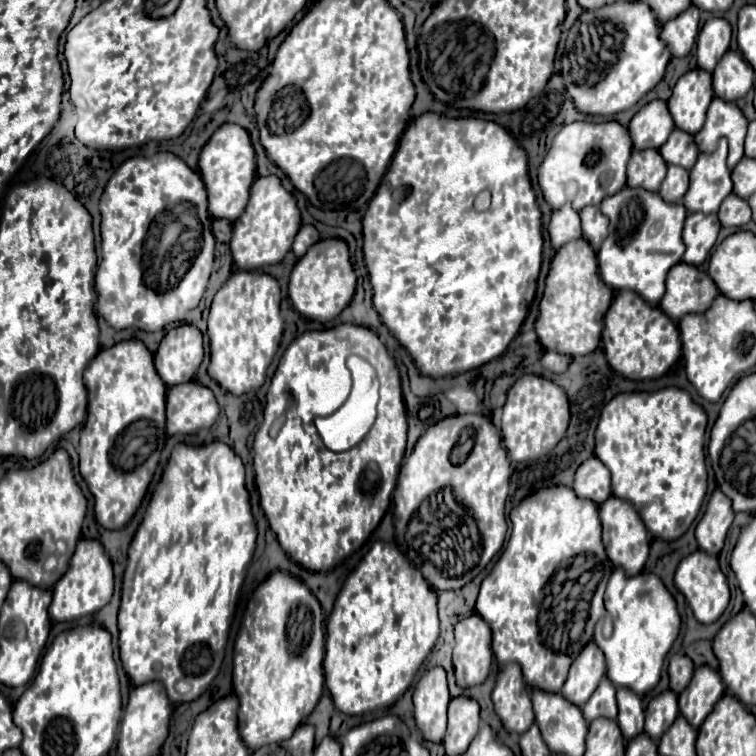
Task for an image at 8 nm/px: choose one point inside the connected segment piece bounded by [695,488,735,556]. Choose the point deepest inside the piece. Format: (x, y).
(711, 532)

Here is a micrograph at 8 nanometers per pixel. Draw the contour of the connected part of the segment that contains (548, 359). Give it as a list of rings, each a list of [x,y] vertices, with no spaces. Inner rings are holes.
[[[545,352],[543,358],[541,358],[543,368],[547,368],[549,372],[555,372],[555,374],[563,374],[567,370],[569,362],[571,362],[569,356],[563,356],[563,354],[557,354],[557,352]]]

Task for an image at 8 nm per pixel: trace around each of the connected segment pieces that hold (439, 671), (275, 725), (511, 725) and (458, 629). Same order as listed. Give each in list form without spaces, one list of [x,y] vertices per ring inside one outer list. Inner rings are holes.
[[[431,668],[419,680],[413,692],[415,704],[415,722],[429,742],[441,742],[447,728],[447,706],[449,706],[449,690],[443,668]]]
[[[273,572],[249,600],[249,624],[235,646],[233,656],[233,688],[239,698],[239,734],[249,750],[259,750],[265,744],[289,740],[295,728],[317,706],[323,692],[323,616],[317,598],[297,578],[285,572]],[[295,604],[313,606],[311,648],[303,648],[301,656],[291,656],[287,646],[287,620]]]
[[[507,664],[507,668],[501,668],[493,690],[493,704],[507,732],[523,734],[535,722],[531,688],[527,688],[517,664]]]
[[[473,614],[463,618],[455,626],[455,646],[453,646],[453,666],[459,688],[479,686],[487,680],[493,662],[491,652],[491,630],[487,622]]]

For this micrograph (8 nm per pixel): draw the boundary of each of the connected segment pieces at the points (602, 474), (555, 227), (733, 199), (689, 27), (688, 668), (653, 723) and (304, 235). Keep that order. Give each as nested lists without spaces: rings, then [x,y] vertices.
[[[589,458],[577,468],[573,490],[579,498],[603,504],[611,496],[611,472],[601,460]]]
[[[561,208],[553,212],[551,222],[549,222],[549,236],[551,236],[551,244],[555,250],[559,250],[571,240],[581,238],[581,234],[583,234],[581,220],[573,208]]]
[[[731,194],[727,200],[723,200],[723,208],[719,208],[719,220],[723,226],[729,228],[741,228],[751,220],[751,208],[747,200]]]
[[[691,6],[683,16],[671,20],[671,24],[663,24],[661,40],[669,46],[673,58],[685,58],[699,34],[699,10]]]
[[[675,654],[671,660],[669,660],[669,678],[671,678],[671,690],[679,696],[685,688],[687,688],[687,684],[691,682],[691,678],[693,678],[693,670],[695,670],[695,666],[693,666],[693,662],[687,658],[687,656],[679,656],[679,654]]]
[[[663,692],[655,696],[645,712],[645,732],[651,736],[651,740],[659,740],[669,726],[679,716],[677,708],[677,696],[673,692]]]
[[[301,226],[299,236],[295,236],[295,244],[293,244],[295,256],[301,258],[315,242],[319,242],[319,232],[313,226]]]

